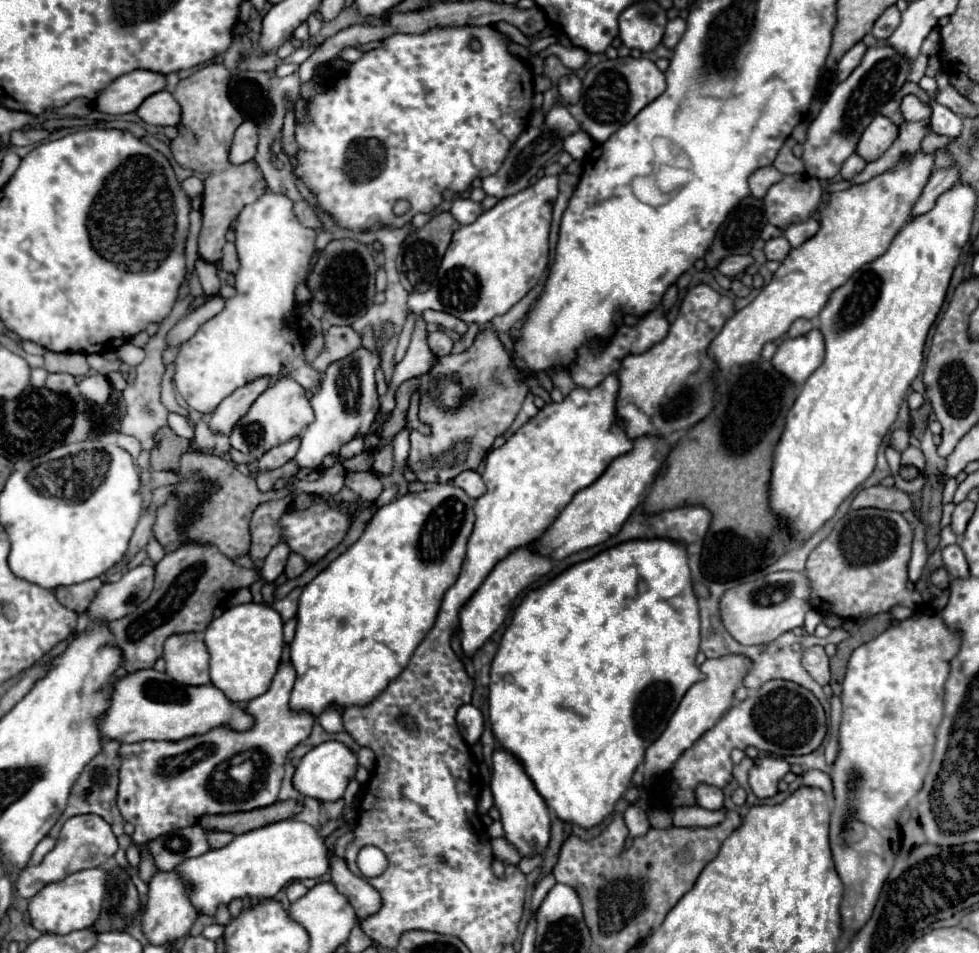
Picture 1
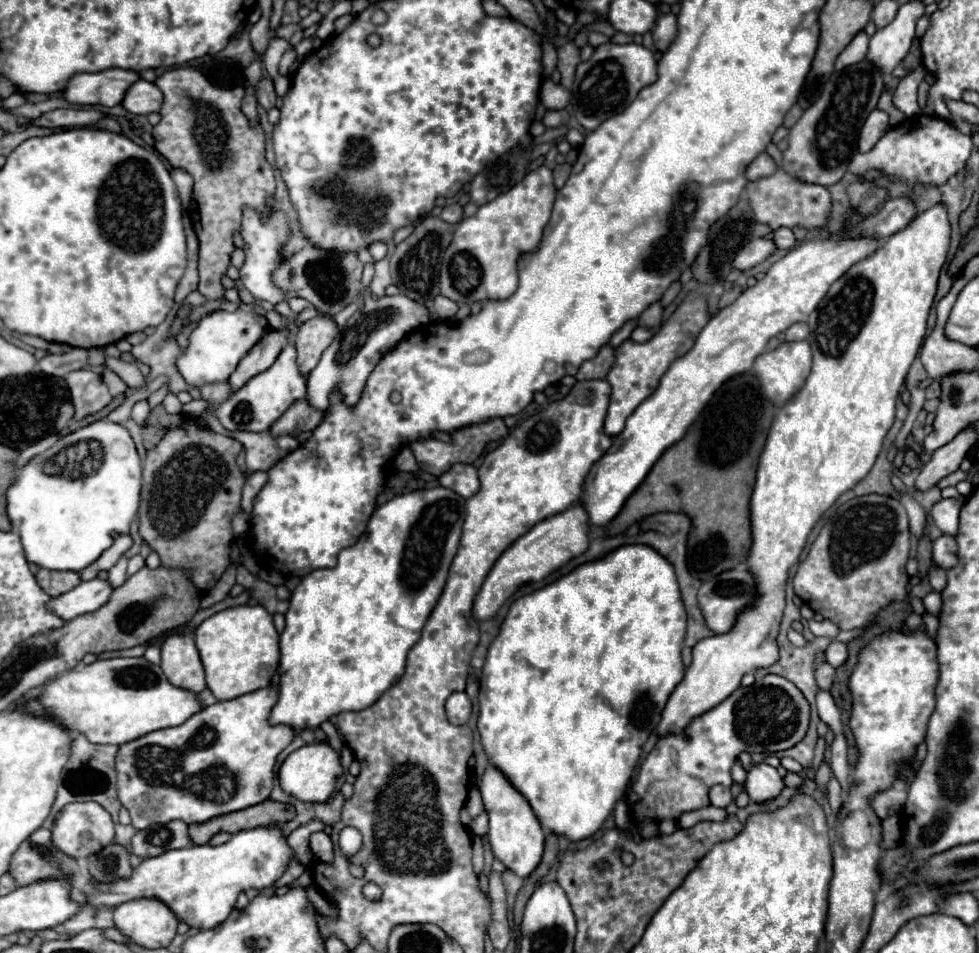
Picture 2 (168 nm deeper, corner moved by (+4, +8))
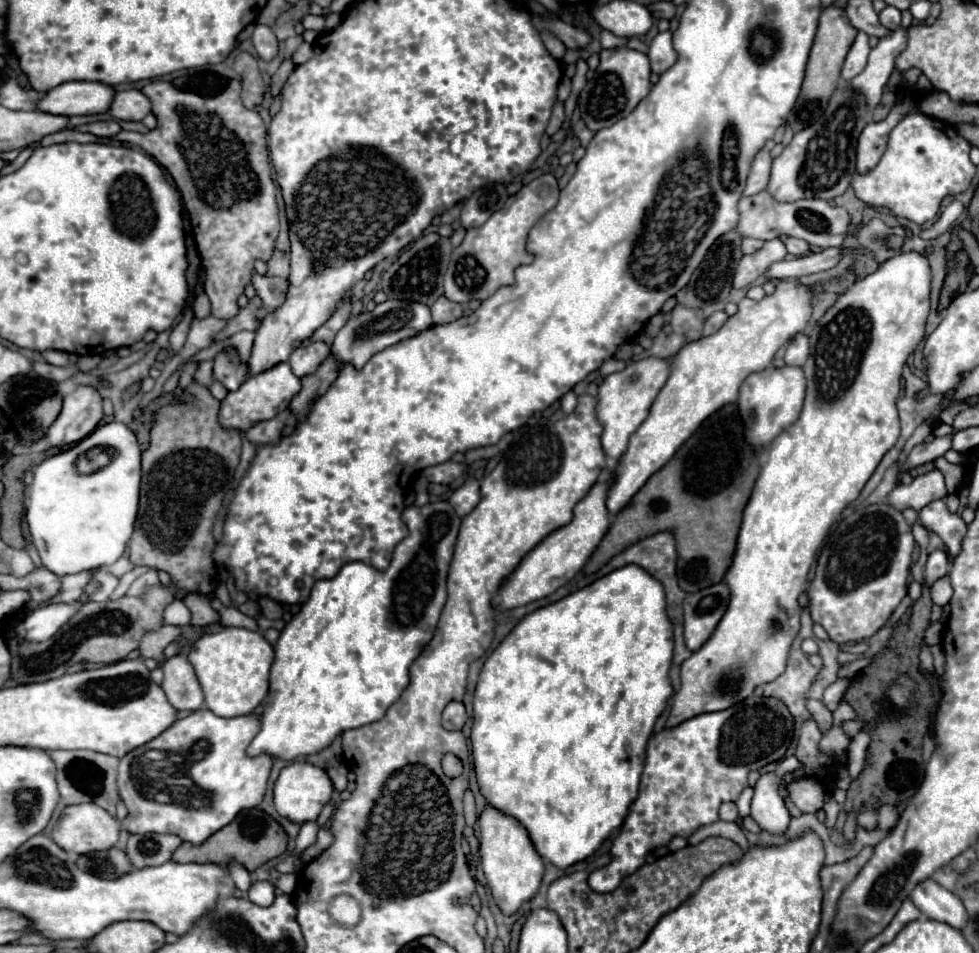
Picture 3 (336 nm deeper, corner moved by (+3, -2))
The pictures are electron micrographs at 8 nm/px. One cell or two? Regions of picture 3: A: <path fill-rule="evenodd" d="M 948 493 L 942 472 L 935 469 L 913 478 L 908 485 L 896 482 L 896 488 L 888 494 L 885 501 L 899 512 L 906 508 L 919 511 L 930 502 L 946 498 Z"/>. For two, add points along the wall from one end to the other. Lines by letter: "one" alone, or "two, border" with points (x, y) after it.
A: one

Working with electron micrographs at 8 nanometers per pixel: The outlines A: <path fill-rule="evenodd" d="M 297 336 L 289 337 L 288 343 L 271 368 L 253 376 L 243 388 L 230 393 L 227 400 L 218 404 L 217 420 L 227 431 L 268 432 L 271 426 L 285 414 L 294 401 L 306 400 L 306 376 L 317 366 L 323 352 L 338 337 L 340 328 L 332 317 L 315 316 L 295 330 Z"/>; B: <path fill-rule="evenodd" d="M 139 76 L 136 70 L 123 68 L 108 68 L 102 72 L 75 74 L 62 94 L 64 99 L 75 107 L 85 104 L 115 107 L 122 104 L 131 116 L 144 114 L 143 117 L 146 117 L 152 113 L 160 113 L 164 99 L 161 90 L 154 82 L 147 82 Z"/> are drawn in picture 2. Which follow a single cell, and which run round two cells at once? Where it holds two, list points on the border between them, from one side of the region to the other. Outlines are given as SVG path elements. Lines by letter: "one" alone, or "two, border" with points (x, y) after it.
A: two, border (293, 337), (297, 369), (305, 376)
B: two, border (140, 79), (124, 93), (120, 101), (121, 103)

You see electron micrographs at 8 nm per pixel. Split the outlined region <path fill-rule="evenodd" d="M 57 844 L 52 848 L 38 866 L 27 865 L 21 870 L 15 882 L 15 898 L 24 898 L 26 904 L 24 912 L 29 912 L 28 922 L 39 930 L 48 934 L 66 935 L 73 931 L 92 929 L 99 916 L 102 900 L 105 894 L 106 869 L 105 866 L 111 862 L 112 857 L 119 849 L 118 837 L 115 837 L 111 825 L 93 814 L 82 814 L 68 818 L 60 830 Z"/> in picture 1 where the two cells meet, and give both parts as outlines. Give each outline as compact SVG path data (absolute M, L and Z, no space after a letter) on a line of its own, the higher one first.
M82 814L68 818L62 825L56 840L57 844L44 856L41 864L38 866L27 865L21 870L15 882L15 898L18 899L21 896L24 898L23 901L27 901L49 882L62 880L65 876L79 872L79 870L106 866L119 849L118 837L115 837L111 825L105 822L101 816L93 814Z
M105 866L79 870L65 876L62 880L45 884L35 896L26 901L24 912L29 912L28 922L39 930L48 934L66 935L73 931L92 929L99 916L102 900L105 894L106 869Z

